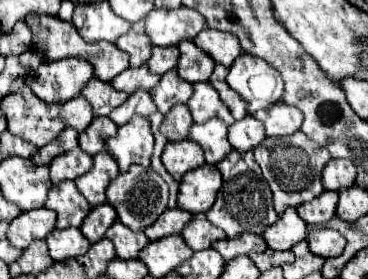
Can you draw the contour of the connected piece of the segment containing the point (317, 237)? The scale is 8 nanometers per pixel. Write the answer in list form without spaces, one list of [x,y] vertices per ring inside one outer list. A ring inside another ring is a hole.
[[[316,228],[316,230],[312,230],[308,234],[306,242],[308,242],[308,248],[310,248],[312,254],[318,254],[318,256],[324,256],[324,258],[342,254],[342,250],[346,246],[346,240],[342,238],[342,234],[338,234],[332,228]]]

